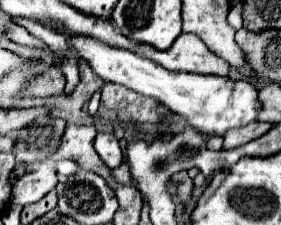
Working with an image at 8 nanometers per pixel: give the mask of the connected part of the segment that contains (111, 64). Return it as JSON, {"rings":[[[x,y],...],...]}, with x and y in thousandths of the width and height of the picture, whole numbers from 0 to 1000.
{"rings":[[[295,156],[246,164],[246,200],[281,236],[295,271],[317,280],[317,298],[367,360],[423,369],[502,422],[552,431],[559,449],[594,467],[616,502],[651,520],[680,564],[694,564],[722,600],[801,600],[815,573],[886,556],[907,538],[929,484],[915,449],[915,396],[879,360],[829,360],[815,342],[772,342],[772,333],[601,316],[452,218],[395,209],[395,200],[374,200],[367,182],[295,164]]]}

